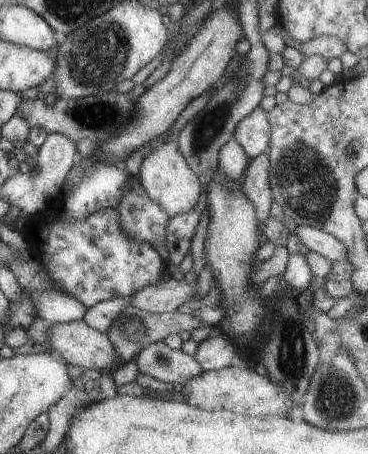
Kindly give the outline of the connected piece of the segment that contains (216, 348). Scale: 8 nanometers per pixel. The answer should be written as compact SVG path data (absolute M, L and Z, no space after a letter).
M227 335L211 336L198 343L194 358L201 364L203 371L220 370L231 365L237 349Z

